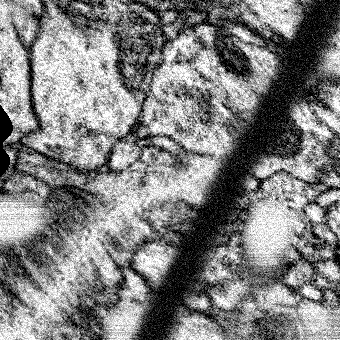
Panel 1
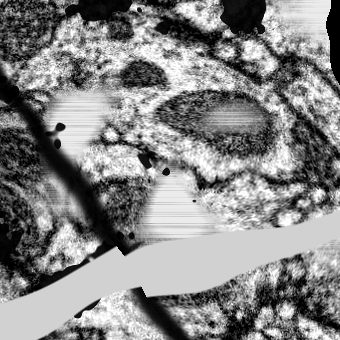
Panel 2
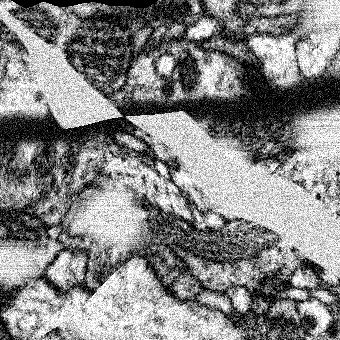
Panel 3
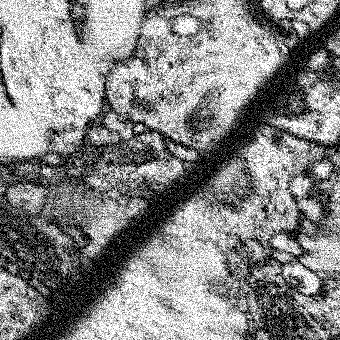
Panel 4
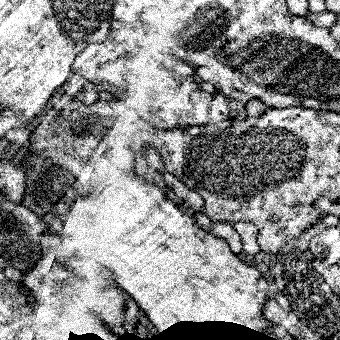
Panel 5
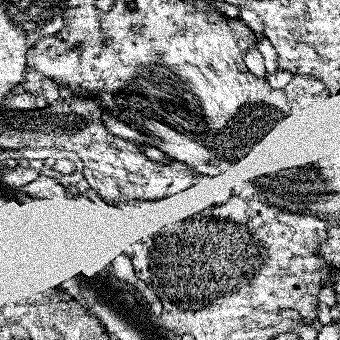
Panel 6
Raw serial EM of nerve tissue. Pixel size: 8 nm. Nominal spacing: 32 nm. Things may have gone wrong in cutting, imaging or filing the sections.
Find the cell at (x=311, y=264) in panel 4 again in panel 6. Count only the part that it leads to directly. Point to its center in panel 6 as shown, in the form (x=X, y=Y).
(x=330, y=337)

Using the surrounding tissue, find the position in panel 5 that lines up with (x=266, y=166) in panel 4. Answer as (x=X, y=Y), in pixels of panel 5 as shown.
(x=314, y=140)

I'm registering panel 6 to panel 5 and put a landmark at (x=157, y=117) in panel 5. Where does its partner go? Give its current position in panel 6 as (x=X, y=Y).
(x=98, y=180)

